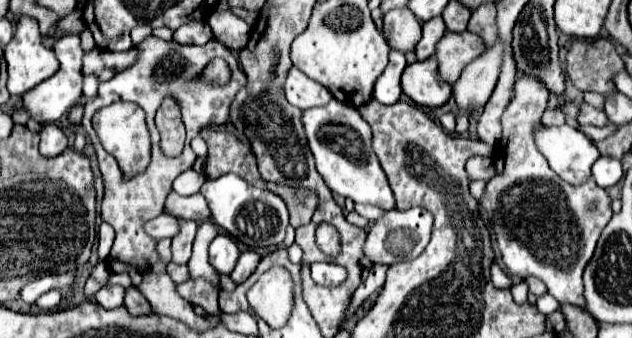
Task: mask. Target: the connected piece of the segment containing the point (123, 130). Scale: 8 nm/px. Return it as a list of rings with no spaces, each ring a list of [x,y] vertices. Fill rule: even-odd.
[[[136,105],[136,125],[104,125],[98,127],[102,145],[120,165],[122,177],[128,181],[142,173],[150,163],[150,133],[144,111]]]

